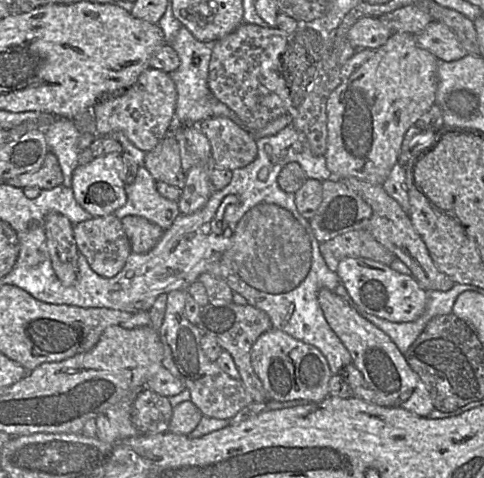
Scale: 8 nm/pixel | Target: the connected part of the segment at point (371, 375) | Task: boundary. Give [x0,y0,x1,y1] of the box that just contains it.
[317,288,435,417]

